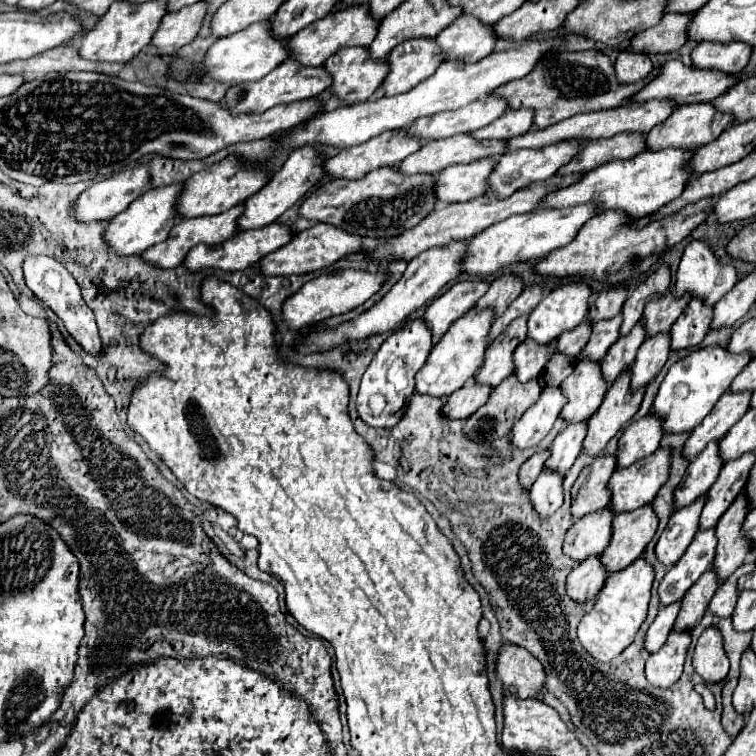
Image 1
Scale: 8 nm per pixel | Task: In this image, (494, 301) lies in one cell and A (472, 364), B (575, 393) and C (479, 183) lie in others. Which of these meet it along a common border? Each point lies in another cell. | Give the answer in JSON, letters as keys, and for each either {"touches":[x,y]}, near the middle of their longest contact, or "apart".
{"A":{"touches":[485,310]},"B":"apart","C":"apart"}

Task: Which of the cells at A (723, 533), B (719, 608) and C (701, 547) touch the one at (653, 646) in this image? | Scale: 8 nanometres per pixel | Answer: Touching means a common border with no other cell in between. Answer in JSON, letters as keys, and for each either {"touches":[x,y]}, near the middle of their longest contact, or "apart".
{"A":"apart","B":"apart","C":{"touches":[669,604]}}

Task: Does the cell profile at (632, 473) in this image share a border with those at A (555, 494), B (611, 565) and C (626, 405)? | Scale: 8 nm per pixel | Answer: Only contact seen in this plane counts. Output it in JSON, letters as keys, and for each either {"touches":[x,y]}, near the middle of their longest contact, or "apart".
{"A":"apart","B":{"touches":[632,511]},"C":"apart"}

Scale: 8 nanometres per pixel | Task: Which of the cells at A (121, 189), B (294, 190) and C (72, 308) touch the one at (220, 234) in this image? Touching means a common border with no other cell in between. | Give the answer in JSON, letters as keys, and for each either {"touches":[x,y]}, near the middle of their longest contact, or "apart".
{"A":"apart","B":{"touches":[238,217]},"C":"apart"}

